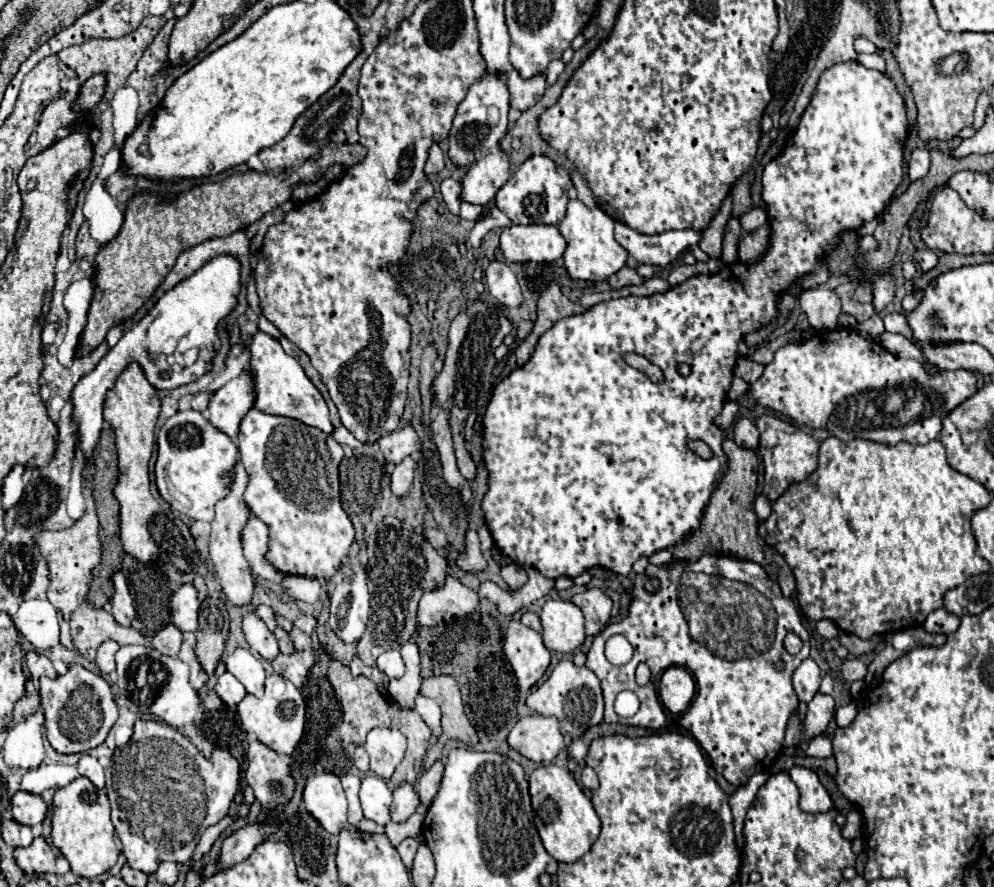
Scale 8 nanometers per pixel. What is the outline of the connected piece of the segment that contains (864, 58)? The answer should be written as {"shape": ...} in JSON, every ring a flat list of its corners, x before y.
{"shape":[[872,53,872,55,858,55,858,63,864,65,866,69,876,69,876,71,884,71,886,69,886,63,884,59,880,57,880,53]]}

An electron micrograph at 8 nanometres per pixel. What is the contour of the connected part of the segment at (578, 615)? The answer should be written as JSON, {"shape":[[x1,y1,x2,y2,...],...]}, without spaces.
{"shape":[[548,599,540,613,542,639,548,651,574,653,586,639,582,611,572,601]]}

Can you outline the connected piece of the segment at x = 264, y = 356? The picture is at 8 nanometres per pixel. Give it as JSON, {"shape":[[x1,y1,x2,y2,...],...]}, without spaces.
{"shape":[[258,331,248,343,248,351,250,351,248,369,254,377,254,393,256,393,254,409,270,413,270,415,292,417,292,419,298,419,306,425,318,427,324,433,332,433,334,427,330,423,330,415,328,415,328,407,326,407,324,397,314,387,314,383,306,377,302,365,282,349,278,339]]}

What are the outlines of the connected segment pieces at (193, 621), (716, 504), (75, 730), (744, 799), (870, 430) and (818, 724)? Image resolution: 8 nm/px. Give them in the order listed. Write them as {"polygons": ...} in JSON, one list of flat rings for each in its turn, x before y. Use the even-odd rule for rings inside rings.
{"polygons":[[[192,583,178,587,178,591,170,597,172,609,172,623,182,631,196,631,198,629,198,597]],[[726,439,722,443,722,449,728,457,728,471,724,479,718,483,716,491,710,497,710,503,704,511,700,527,684,541,674,545,672,555,676,561,698,561,702,555,726,555,736,557,742,561,754,561,758,563,772,581,776,581,784,593,784,597,794,597,794,573,784,561,776,549,764,543,764,539,758,535,758,517,754,511,754,497,758,489,758,457,752,449,744,449,736,445,732,439]],[[72,665,66,675,56,677,54,681,48,677,40,679,40,703,44,707,46,715,46,729,48,729,48,741,58,753,84,753,88,749,98,747,104,743,110,727,118,719,118,707,114,703,110,685,96,673,84,669,82,665]],[[756,773,750,777,750,781,746,785,742,785,734,795,730,795,730,809,734,815,734,831,736,831,736,841,738,847,742,849,744,845,744,837,742,837,742,825,744,825,744,817,748,807,752,805,758,787,768,779,768,773]],[[854,329,820,331,808,341,778,349,764,375,750,387,756,403,800,425,826,429,842,441,860,437,882,445,936,439,942,417,974,393,976,375,972,371,942,371,932,377,918,361,892,355,878,341,864,339]],[[816,693,814,699,808,703,808,713,804,719,806,735,812,739,828,729,830,719,834,717,834,699,832,695]]]}

